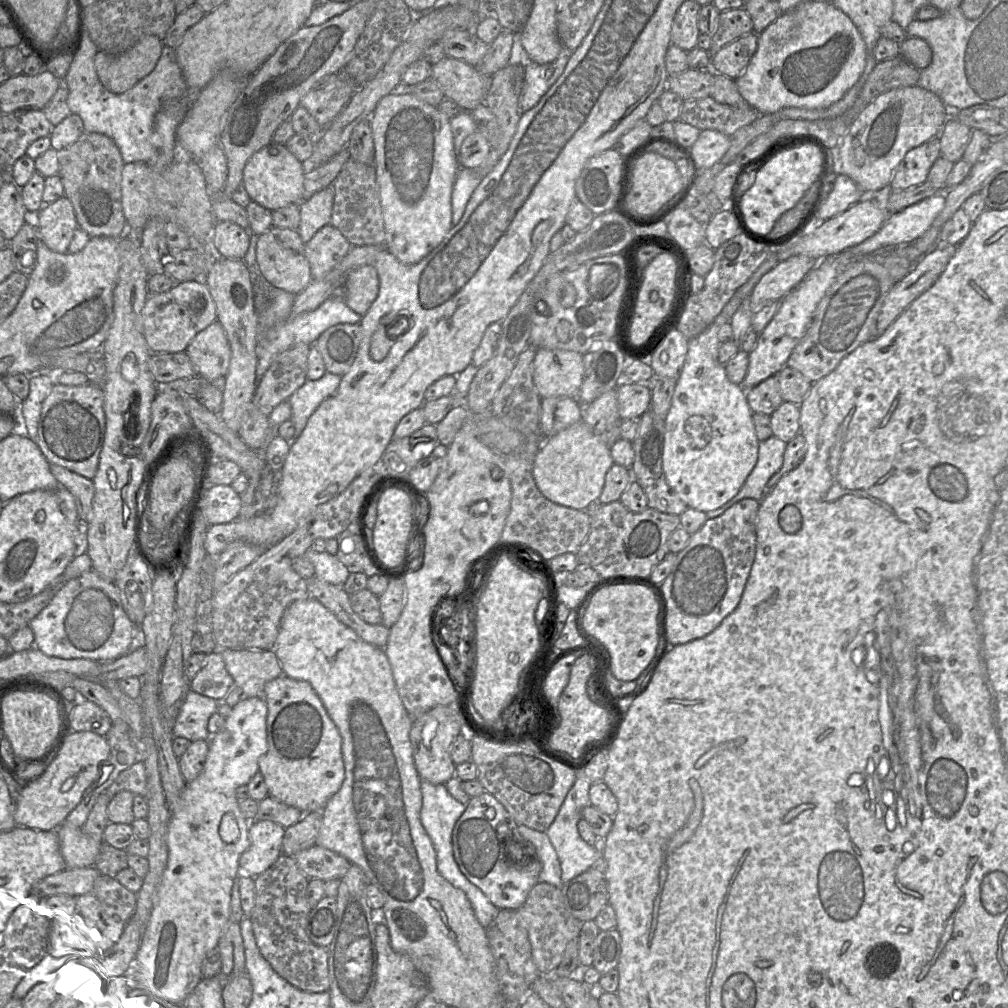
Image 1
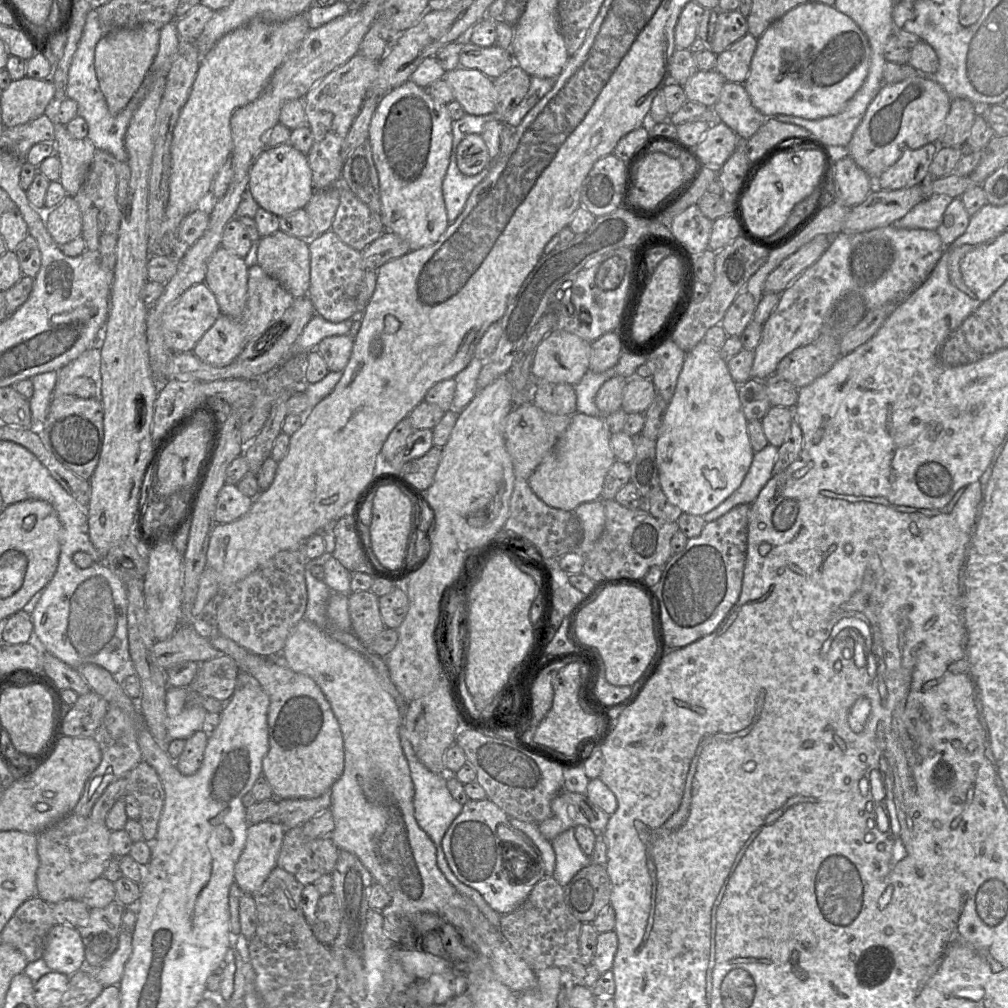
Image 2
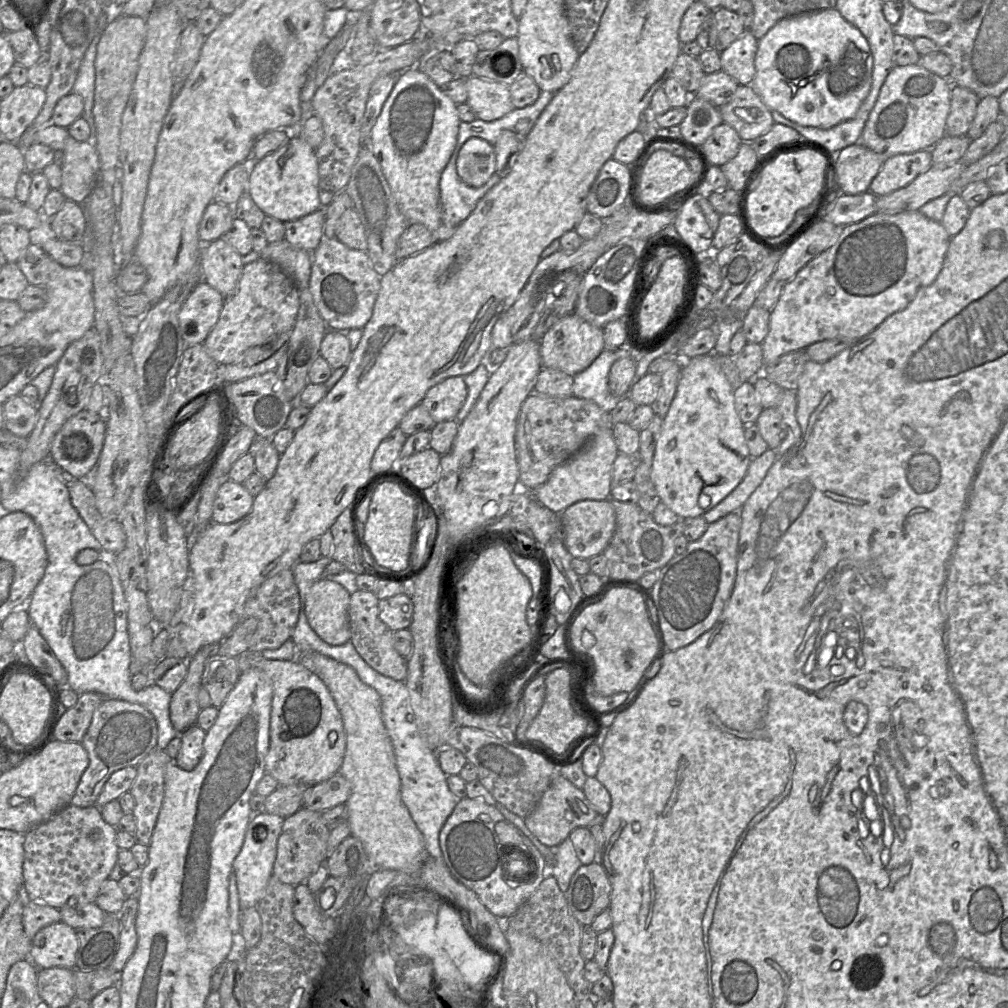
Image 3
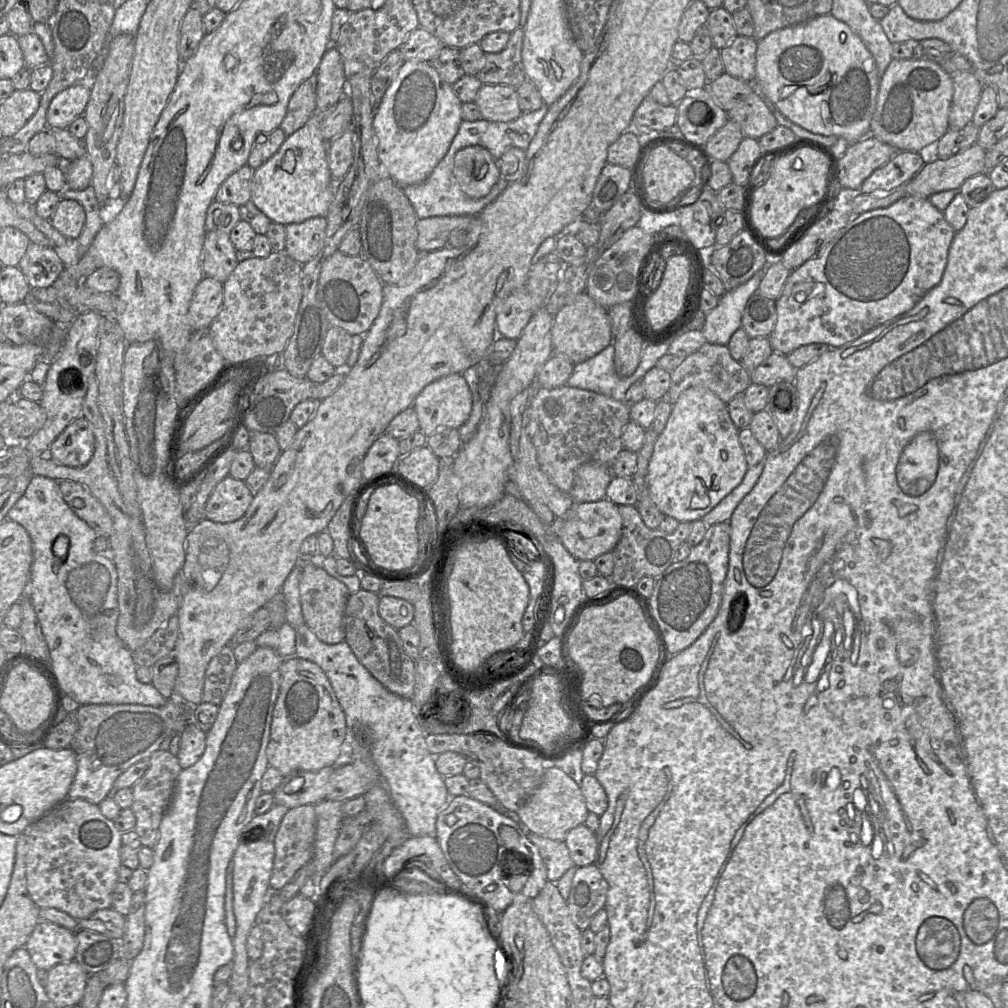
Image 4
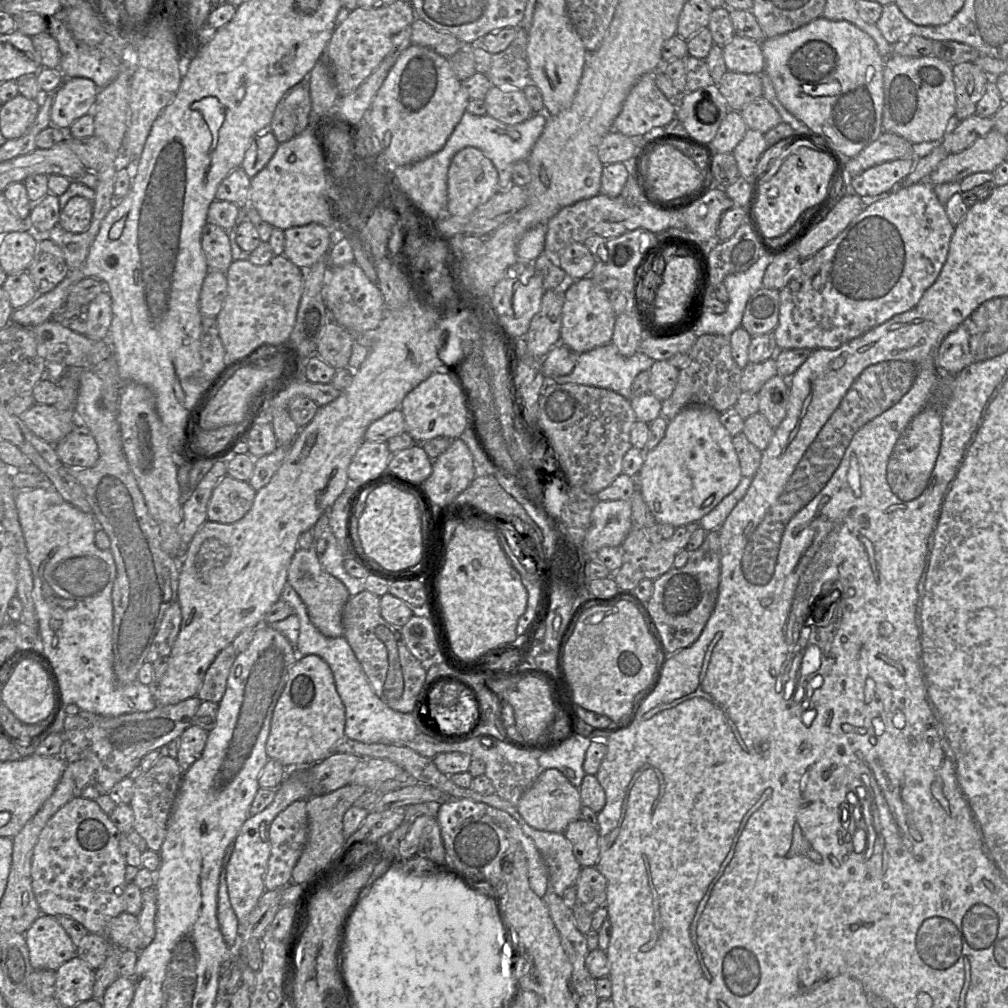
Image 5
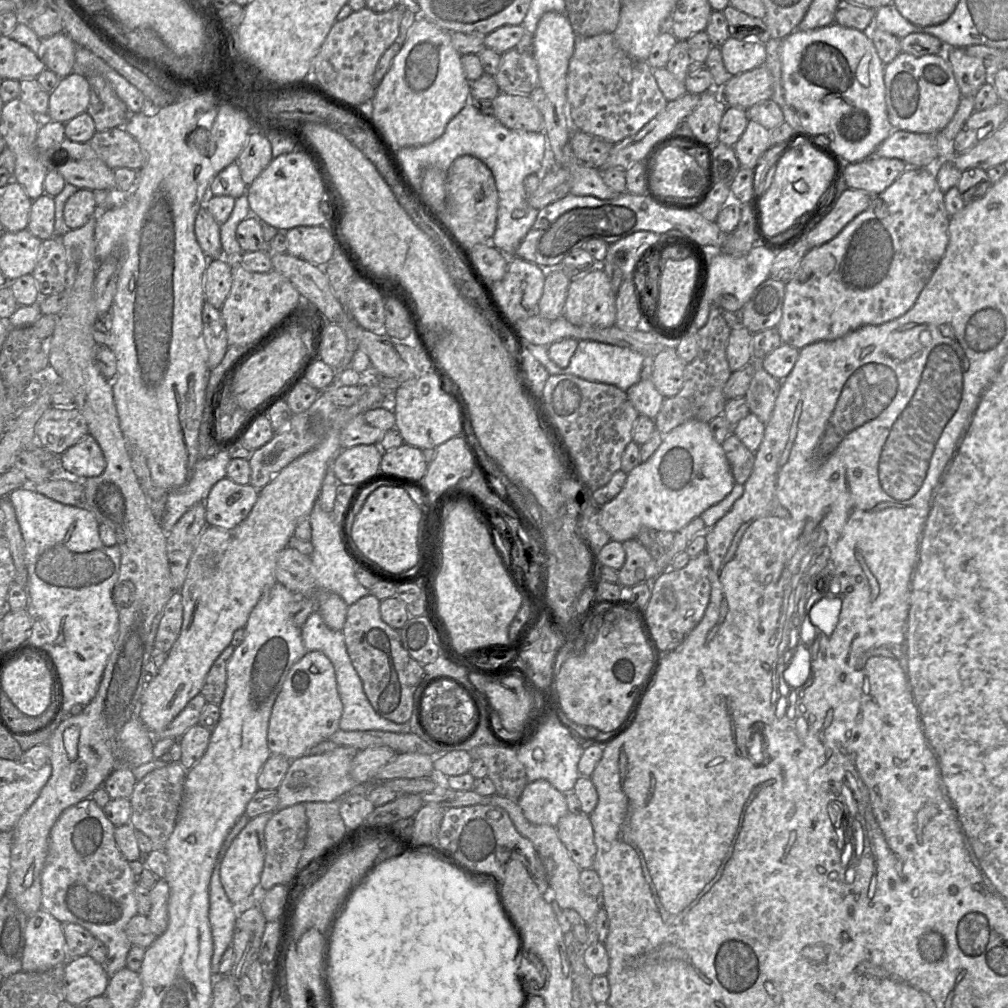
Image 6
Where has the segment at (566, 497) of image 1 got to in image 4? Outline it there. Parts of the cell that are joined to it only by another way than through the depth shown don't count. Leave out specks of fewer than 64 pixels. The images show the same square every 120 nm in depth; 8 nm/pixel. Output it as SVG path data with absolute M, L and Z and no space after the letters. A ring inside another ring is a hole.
M589 461L575 471L570 496L575 504L595 502L606 498L606 490L614 475L611 465Z

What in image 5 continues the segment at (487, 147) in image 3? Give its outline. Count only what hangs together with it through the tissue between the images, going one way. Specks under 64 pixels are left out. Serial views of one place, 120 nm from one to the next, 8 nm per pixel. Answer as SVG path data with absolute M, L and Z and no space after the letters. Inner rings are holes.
M466 147L452 159L447 179L447 214L468 216L498 193L499 175L496 167L482 151Z

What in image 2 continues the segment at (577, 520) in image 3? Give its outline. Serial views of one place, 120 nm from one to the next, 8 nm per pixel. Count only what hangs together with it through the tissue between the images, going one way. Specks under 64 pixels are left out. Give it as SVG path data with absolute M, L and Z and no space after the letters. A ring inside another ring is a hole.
M601 499L580 504L574 514L579 519L583 529L583 540L578 551L587 554L597 539L601 536L605 527L604 502Z

